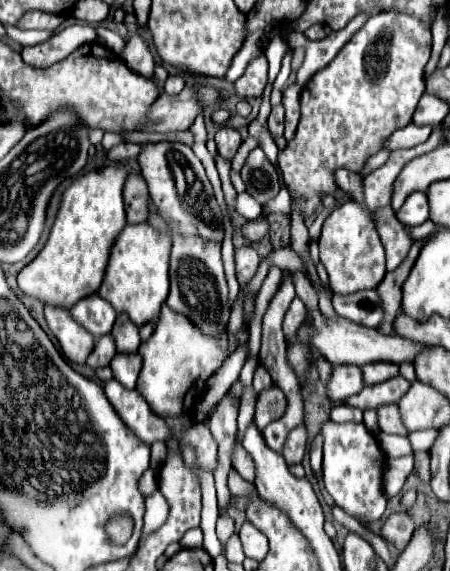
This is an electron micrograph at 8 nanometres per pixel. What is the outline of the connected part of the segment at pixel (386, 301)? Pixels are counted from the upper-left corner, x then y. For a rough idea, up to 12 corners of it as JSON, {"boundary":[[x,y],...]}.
{"boundary":[[415,240],[407,258],[387,272],[377,286],[383,300],[379,330],[393,332],[391,324],[401,308],[401,284],[413,268],[425,240]]}

